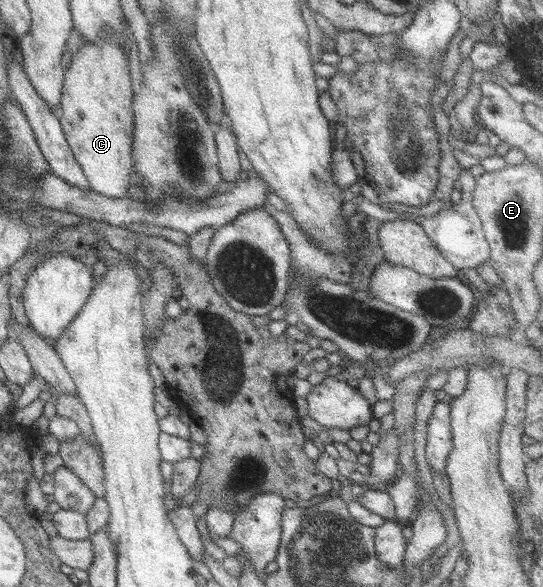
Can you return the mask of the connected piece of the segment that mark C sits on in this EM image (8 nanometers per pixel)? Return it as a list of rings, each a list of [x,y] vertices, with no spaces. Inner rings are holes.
[[[100,36],[94,43],[86,42],[71,55],[70,65],[64,69],[59,99],[59,125],[71,155],[78,163],[88,188],[110,199],[126,198],[128,176],[133,173],[131,163],[132,92],[126,54],[122,44],[110,36]]]

